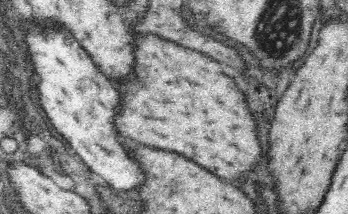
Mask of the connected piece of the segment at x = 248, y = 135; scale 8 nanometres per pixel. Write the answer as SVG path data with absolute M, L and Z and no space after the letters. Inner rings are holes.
M137 35L137 63L135 79L121 87L125 91L123 111L117 119L119 133L123 139L135 139L147 147L175 151L195 163L207 167L211 173L227 179L243 179L245 173L253 171L257 161L263 157L263 149L257 135L257 119L249 111L243 93L235 81L221 71L221 63L211 57L185 49L179 43L161 39L157 35Z

